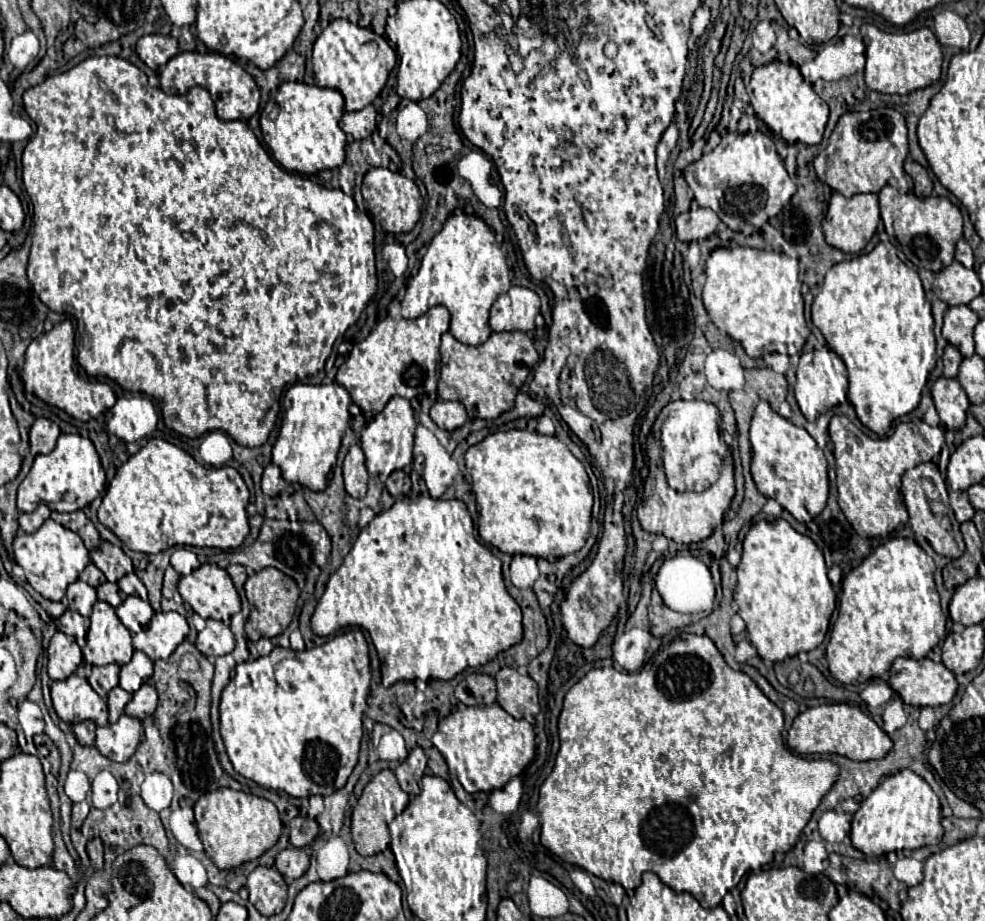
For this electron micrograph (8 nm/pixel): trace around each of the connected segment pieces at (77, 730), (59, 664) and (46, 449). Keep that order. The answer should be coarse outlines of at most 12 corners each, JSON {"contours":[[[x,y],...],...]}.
{"contours":[[[86,720],[72,726],[82,746],[96,740],[96,724]],[[56,632],[48,648],[48,676],[66,680],[82,664],[72,636]],[[38,418],[30,430],[32,454],[50,454],[58,424]]]}

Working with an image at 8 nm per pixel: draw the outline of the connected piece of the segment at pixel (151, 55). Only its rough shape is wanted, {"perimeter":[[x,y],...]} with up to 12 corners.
{"perimeter":[[162,34],[142,36],[140,60],[158,70],[178,54],[178,40]]}

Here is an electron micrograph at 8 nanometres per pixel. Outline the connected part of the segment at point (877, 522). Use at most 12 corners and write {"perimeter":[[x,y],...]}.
{"perimeter":[[832,416],[838,504],[862,538],[908,522],[900,478],[944,430],[870,438]]}

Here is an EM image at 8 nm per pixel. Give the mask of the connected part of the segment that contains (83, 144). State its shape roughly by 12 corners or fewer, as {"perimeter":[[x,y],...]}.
{"perimeter":[[202,86],[24,92],[78,364],[262,446],[376,294],[371,218]]}

